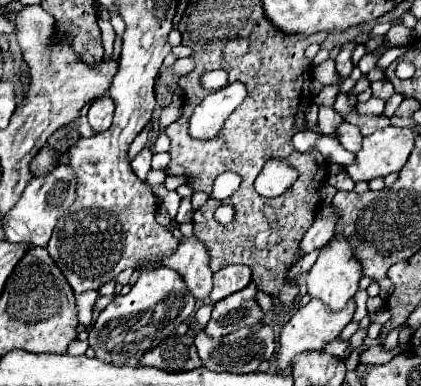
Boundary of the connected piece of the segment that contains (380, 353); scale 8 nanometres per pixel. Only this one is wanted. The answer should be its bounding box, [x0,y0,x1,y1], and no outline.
[359,346,403,366]

